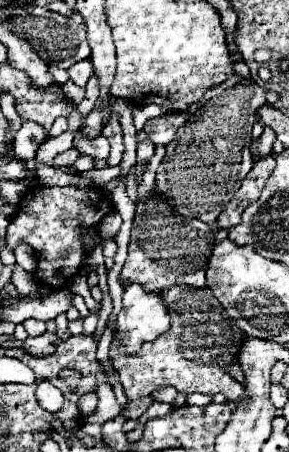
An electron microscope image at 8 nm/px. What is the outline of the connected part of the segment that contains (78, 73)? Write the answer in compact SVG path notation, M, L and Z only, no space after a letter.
M84 59L84 61L76 63L76 65L72 65L72 67L68 69L68 73L70 73L70 79L72 79L78 87L86 87L88 79L92 77L92 61L90 61L90 59Z

